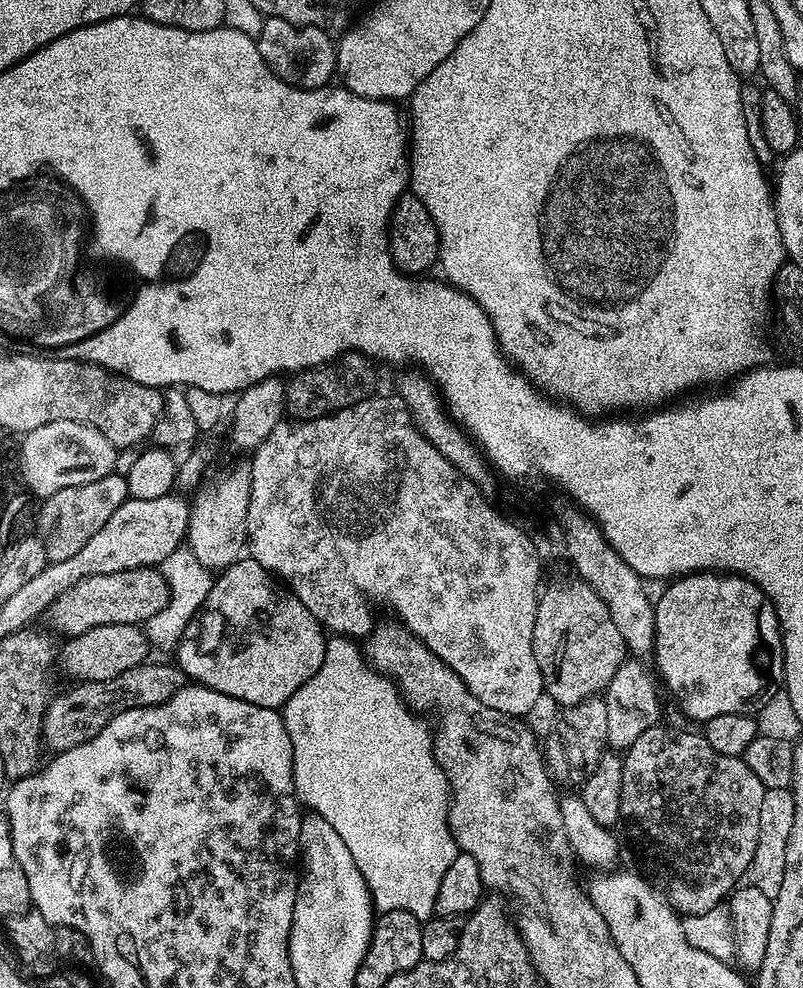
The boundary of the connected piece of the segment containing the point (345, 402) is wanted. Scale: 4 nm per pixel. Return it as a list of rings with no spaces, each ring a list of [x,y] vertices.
[[[350,352],[322,368],[295,373],[286,384],[287,411],[291,415],[293,412],[293,417],[314,420],[317,416],[326,416],[337,410],[351,409],[360,400],[367,400],[373,391],[372,367],[374,364],[369,357],[362,356],[359,352]]]

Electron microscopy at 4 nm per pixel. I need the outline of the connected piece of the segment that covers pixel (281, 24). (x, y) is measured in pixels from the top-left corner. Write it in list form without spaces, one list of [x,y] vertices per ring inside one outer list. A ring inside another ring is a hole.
[[[270,16],[254,39],[258,54],[262,54],[262,62],[266,62],[266,66],[270,66],[272,73],[282,82],[295,88],[322,88],[333,83],[337,41],[329,33]]]

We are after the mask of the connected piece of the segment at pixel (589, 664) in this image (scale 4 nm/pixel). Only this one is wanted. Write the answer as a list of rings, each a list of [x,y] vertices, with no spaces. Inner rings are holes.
[[[556,580],[553,584],[545,583],[536,602],[534,618],[534,634],[532,649],[538,662],[538,670],[544,679],[544,690],[547,699],[552,699],[559,706],[577,704],[592,696],[603,693],[608,683],[622,666],[626,658],[626,649],[618,626],[614,626],[614,618],[610,618],[610,610],[602,598],[585,580]]]

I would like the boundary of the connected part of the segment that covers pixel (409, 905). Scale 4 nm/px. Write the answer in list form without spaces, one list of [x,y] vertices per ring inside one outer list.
[[[329,635],[324,646],[322,666],[318,666],[314,678],[310,678],[302,687],[294,690],[294,694],[284,703],[282,715],[286,734],[290,734],[290,742],[292,743],[292,777],[296,787],[296,795],[301,805],[309,813],[326,818],[326,822],[338,832],[342,842],[346,842],[346,847],[350,850],[354,862],[358,864],[358,870],[362,872],[362,878],[370,890],[372,907],[377,913],[406,910],[406,914],[414,914],[414,918],[418,918],[421,922],[431,920],[436,912],[438,886],[441,884],[450,862],[454,862],[454,858],[458,854],[456,840],[448,828],[448,806],[450,803],[448,779],[444,771],[440,769],[440,763],[436,761],[436,751],[432,748],[434,736],[429,725],[427,728],[420,721],[423,719],[404,703],[404,697],[401,696],[399,688],[388,677],[371,667],[363,651],[357,645],[355,648],[352,644],[355,643],[347,636]]]

